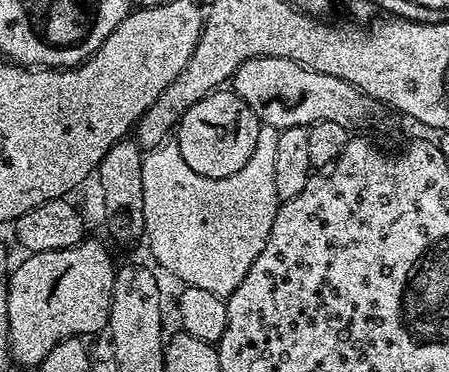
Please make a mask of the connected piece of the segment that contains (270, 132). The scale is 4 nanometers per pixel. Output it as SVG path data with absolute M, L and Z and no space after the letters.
M260 126L253 157L249 157L249 161L241 169L237 169L237 173L220 179L193 173L193 169L185 165L185 157L181 157L181 149L175 141L157 145L144 154L141 178L145 243L151 246L152 257L173 278L180 279L180 284L205 289L208 293L217 293L224 297L231 295L237 285L241 285L245 273L249 273L253 261L257 261L261 249L265 249L265 241L269 241L269 233L273 229L273 221L281 202L275 180L279 133L278 127Z

